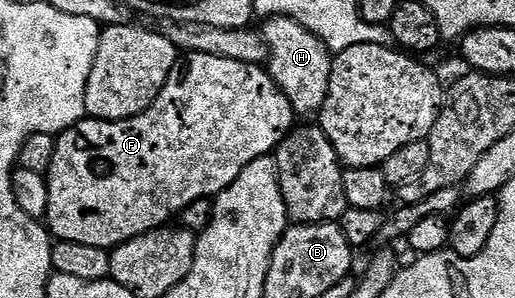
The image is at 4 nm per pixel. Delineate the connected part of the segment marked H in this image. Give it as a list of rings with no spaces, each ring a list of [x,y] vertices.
[[[287,16],[267,19],[260,28],[263,39],[270,48],[268,71],[276,86],[288,98],[299,117],[321,113],[328,98],[328,88],[332,78],[334,56],[326,43],[312,34],[300,22]]]

